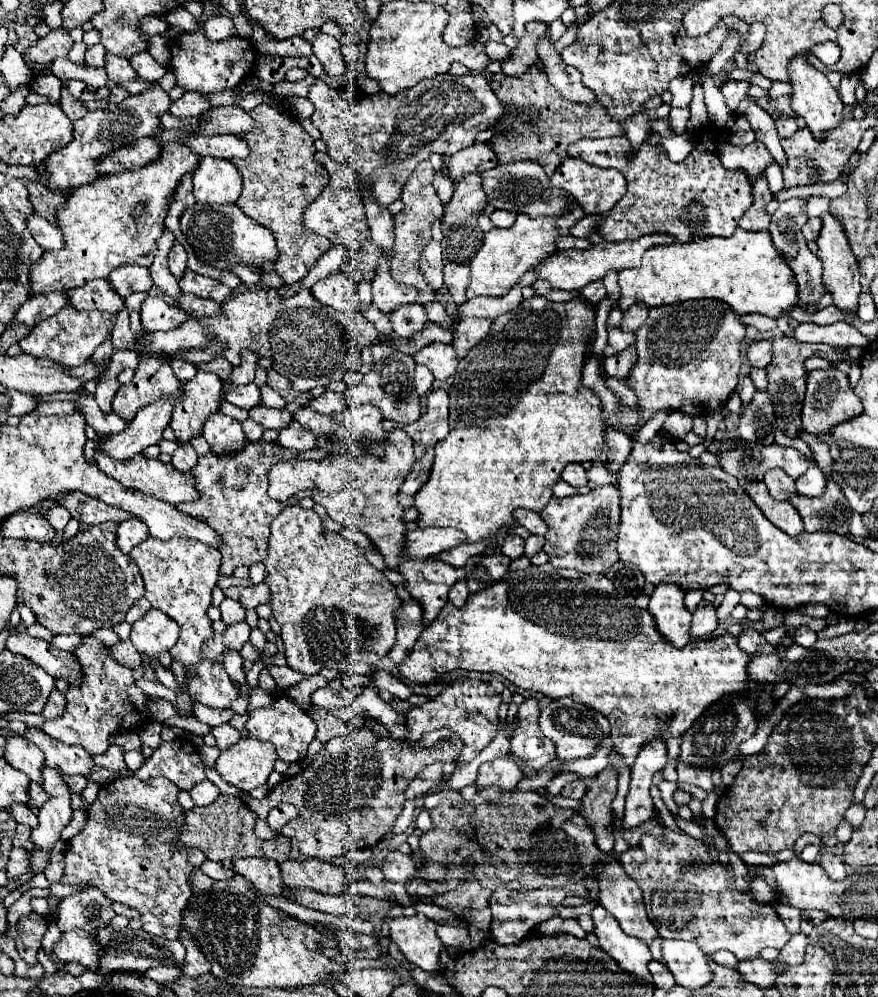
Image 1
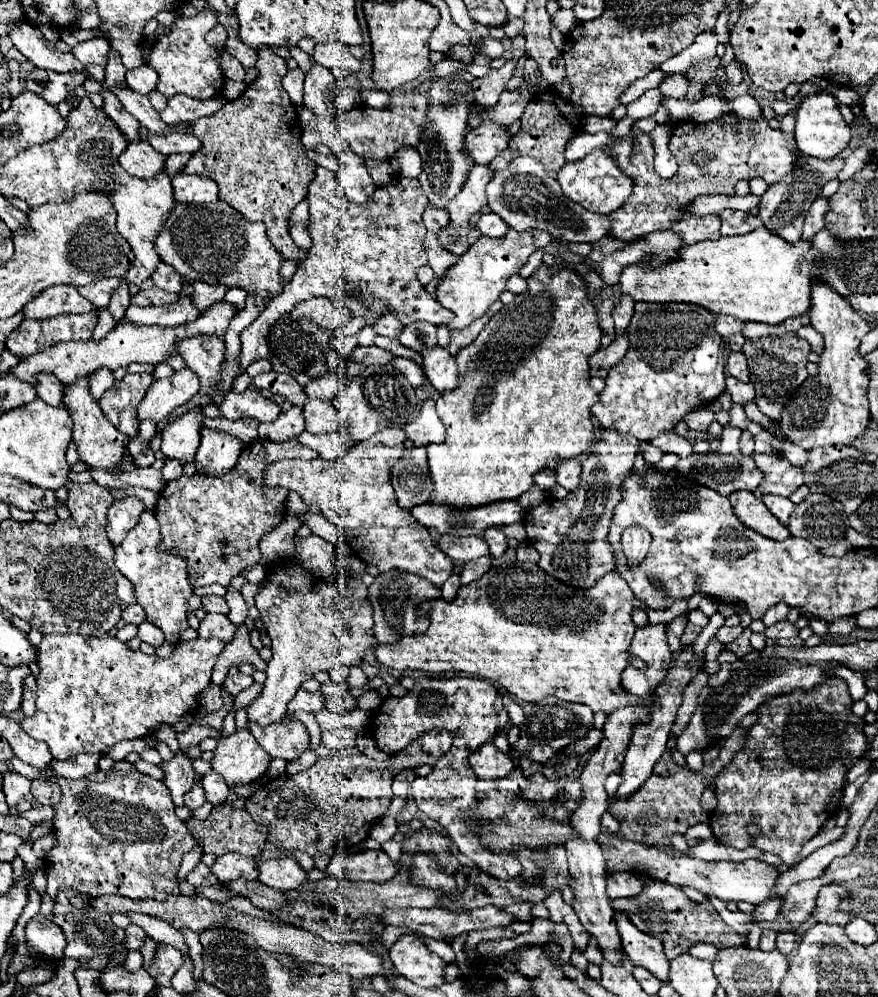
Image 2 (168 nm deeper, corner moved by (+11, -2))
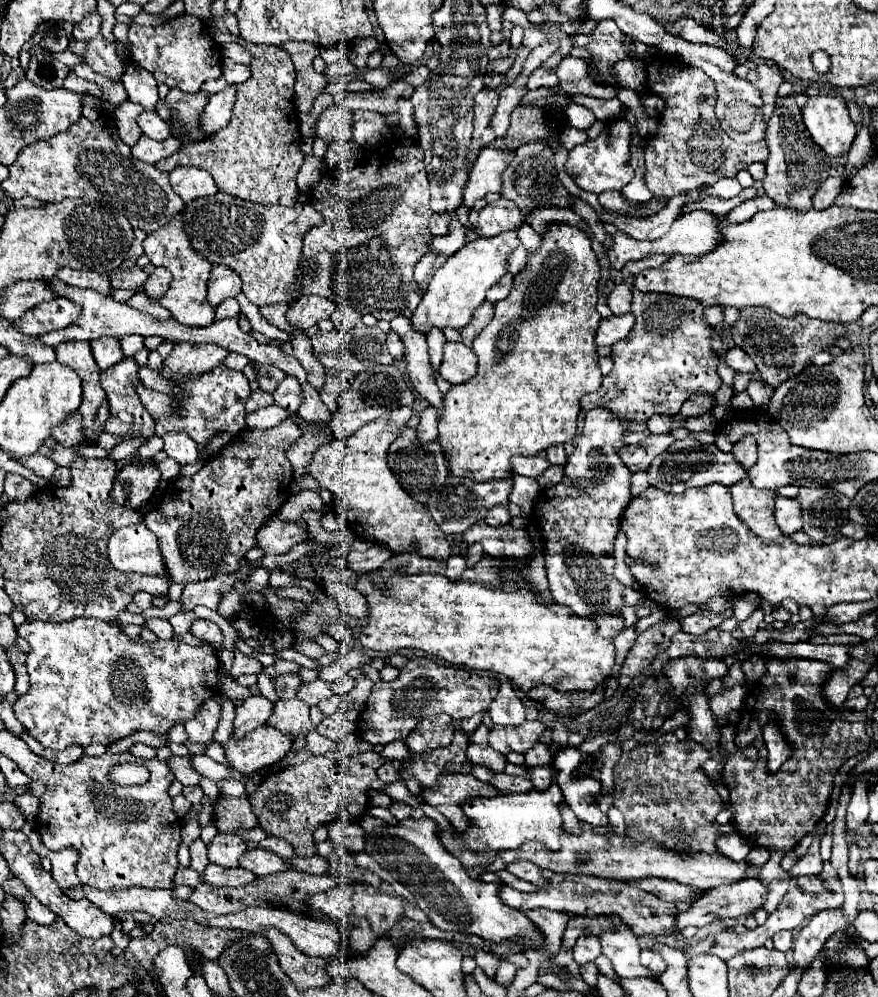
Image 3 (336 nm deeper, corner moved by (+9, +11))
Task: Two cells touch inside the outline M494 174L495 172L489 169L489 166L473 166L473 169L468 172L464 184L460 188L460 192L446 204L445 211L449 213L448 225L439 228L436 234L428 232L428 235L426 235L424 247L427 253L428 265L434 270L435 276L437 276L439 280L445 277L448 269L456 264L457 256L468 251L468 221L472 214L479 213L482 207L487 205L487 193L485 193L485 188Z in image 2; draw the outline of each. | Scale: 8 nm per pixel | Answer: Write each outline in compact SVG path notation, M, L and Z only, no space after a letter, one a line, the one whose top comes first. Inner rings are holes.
M473 166L460 192L446 204L449 223L439 228L435 235L447 252L460 256L468 251L468 221L472 214L479 213L482 207L487 205L485 188L494 174L489 166Z
M428 232L428 235L426 235L424 247L427 253L428 265L434 270L435 276L441 280L442 277L445 277L448 269L456 264L457 256L441 247L433 232Z

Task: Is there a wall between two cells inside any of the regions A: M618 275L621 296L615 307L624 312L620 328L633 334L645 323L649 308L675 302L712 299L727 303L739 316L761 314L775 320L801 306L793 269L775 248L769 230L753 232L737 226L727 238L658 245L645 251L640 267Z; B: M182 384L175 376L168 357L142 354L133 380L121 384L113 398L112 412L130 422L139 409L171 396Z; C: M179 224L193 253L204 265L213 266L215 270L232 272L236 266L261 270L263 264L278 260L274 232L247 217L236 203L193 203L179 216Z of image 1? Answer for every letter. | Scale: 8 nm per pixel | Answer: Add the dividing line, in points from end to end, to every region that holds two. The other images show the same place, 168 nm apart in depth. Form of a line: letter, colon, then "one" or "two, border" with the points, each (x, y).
A: two, border (649, 307), (643, 302), (636, 302), (624, 312)
B: one
C: one

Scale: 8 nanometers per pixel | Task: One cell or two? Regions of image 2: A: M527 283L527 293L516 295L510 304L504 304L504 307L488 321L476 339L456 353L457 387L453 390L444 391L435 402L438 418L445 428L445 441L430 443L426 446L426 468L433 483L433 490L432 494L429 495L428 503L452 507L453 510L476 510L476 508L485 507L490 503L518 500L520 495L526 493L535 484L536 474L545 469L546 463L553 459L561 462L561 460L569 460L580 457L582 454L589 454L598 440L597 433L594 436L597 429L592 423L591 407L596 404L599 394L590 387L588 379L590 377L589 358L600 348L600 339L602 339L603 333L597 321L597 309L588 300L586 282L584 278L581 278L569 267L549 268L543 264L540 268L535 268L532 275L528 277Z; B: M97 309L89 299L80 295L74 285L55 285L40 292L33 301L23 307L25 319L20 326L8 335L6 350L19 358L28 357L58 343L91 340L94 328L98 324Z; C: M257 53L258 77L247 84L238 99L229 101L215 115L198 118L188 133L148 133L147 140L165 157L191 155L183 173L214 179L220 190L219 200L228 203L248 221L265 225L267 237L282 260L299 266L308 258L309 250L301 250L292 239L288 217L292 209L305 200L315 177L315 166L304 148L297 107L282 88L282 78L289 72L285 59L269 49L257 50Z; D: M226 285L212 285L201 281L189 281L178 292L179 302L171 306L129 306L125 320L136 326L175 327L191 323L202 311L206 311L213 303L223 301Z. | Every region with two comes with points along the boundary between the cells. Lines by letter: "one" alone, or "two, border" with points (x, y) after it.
A: one
B: two, border (95, 313), (91, 311), (64, 313), (49, 318), (25, 318)
C: two, border (190, 130), (202, 144), (202, 148), (191, 156)
D: two, border (185, 283), (190, 289), (188, 297), (192, 305), (200, 312)

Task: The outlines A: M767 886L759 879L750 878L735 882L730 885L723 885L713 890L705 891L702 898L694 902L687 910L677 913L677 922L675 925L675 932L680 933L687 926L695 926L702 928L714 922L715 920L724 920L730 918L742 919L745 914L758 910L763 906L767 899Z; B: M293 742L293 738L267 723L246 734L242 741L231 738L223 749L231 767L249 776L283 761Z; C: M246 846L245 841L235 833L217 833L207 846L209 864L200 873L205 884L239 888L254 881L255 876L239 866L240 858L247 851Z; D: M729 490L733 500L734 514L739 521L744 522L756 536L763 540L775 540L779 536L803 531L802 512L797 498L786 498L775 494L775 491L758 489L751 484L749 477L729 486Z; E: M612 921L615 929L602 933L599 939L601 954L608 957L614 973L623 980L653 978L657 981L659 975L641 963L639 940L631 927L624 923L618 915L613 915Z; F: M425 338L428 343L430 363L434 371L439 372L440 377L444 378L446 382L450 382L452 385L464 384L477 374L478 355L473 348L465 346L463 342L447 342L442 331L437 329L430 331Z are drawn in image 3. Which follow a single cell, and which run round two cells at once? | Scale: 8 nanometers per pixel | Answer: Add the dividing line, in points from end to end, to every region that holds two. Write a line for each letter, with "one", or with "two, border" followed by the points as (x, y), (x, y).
A: one
B: one
C: two, border (209, 863), (215, 863), (223, 867), (238, 866)
D: two, border (777, 495), (775, 497), (773, 517), (777, 527), (783, 534)
E: one
F: two, border (446, 341), (443, 346), (439, 371)

